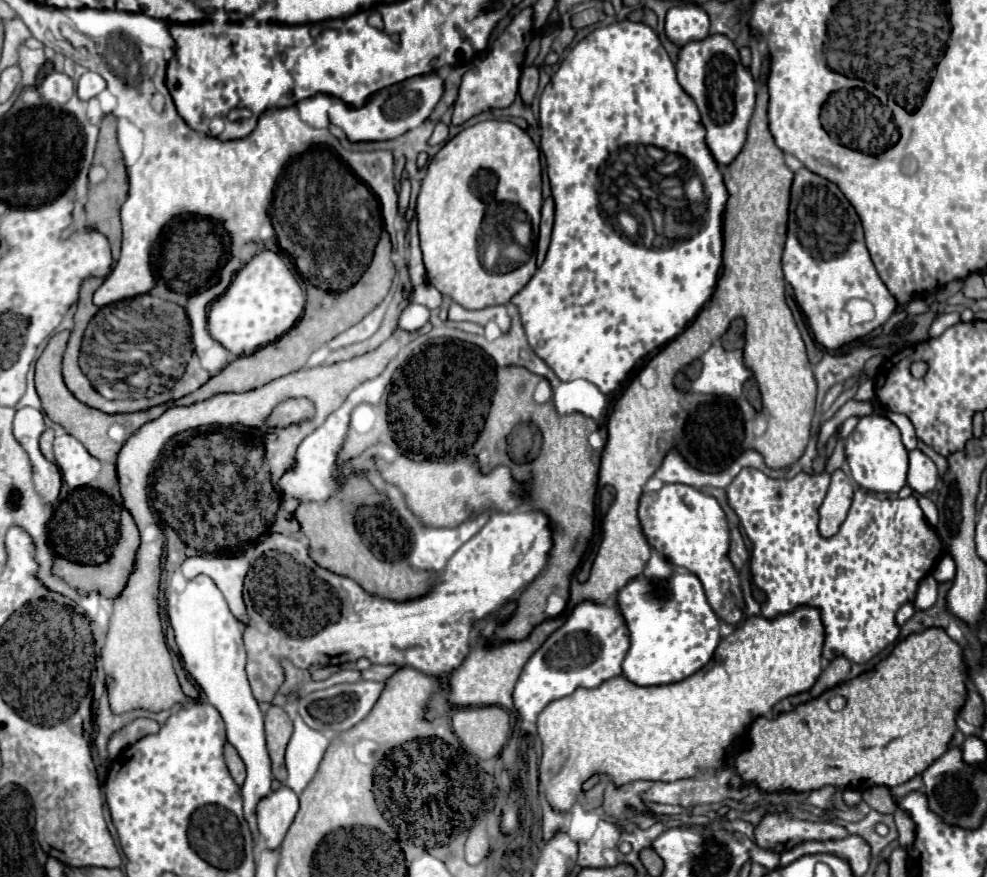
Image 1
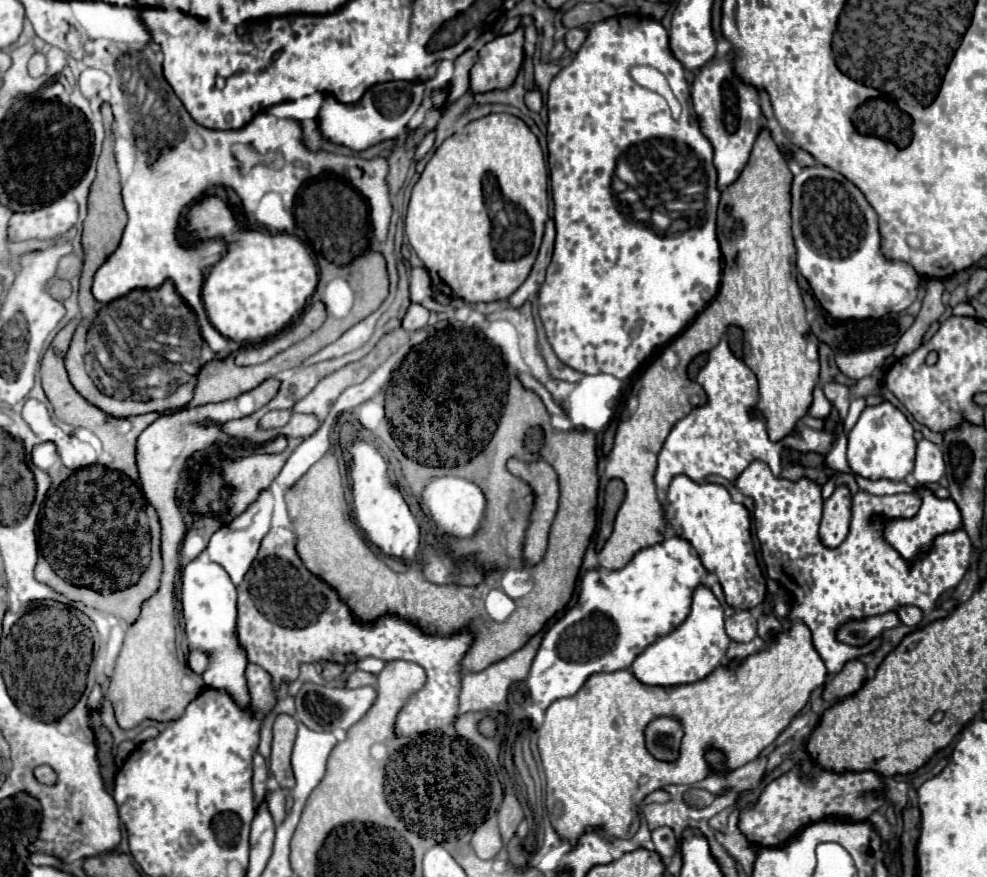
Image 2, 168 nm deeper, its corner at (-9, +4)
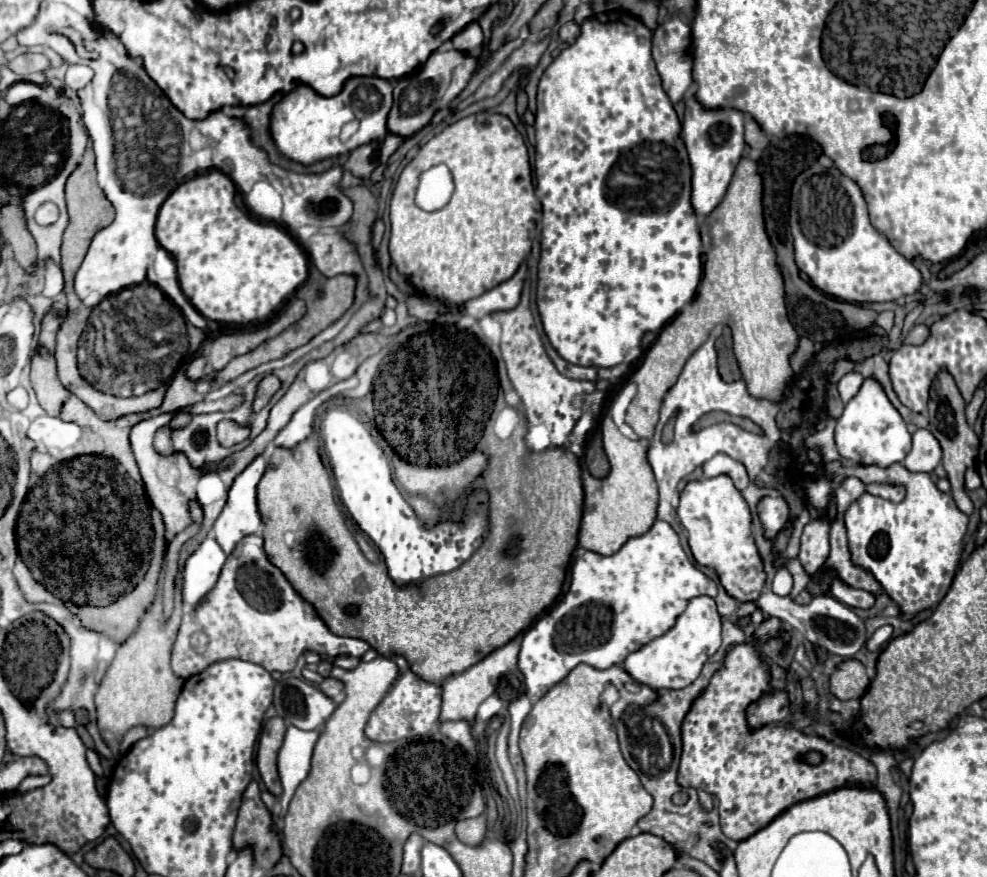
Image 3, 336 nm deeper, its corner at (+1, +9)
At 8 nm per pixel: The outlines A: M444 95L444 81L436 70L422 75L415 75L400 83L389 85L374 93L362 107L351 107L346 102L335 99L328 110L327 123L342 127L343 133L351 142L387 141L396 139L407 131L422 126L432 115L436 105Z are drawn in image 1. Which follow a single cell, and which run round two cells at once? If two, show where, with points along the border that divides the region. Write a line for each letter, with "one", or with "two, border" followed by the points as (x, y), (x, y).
A: one

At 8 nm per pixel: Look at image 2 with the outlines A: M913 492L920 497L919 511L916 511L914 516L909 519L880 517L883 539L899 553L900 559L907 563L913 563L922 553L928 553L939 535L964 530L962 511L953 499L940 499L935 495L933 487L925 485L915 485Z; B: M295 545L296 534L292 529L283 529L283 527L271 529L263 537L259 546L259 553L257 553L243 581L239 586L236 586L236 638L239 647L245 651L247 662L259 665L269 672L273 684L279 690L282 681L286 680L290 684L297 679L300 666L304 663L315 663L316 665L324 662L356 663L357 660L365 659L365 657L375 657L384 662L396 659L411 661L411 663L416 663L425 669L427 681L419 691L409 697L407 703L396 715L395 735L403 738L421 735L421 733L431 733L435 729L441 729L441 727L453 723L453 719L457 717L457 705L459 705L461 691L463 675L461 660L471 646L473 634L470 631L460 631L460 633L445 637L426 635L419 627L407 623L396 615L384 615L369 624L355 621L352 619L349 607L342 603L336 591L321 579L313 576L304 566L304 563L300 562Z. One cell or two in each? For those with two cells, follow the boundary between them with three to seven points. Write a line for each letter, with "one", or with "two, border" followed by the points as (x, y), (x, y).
A: one
B: one

